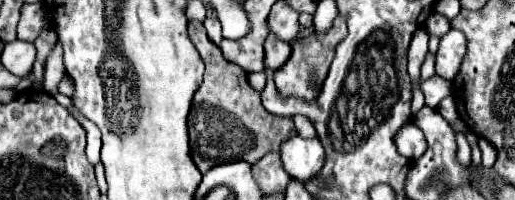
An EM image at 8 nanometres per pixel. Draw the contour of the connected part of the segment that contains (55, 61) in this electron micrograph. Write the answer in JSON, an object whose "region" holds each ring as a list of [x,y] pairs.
{"region":[[[54,45],[54,49],[50,51],[46,65],[44,65],[44,91],[50,95],[58,93],[58,81],[66,75],[64,71],[64,63],[62,63],[62,47]]]}

